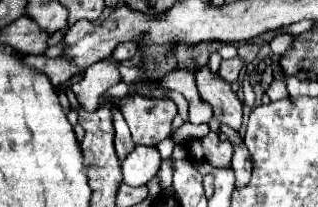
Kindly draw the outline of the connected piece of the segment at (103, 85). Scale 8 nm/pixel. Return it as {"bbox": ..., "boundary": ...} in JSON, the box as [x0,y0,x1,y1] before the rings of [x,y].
{"bbox":[71,61,119,111],"boundary":[[[99,61],[85,71],[83,81],[71,83],[71,91],[81,103],[81,107],[85,107],[87,111],[95,111],[95,107],[99,105],[101,93],[107,91],[115,83],[119,83],[117,67],[113,63]]]}

